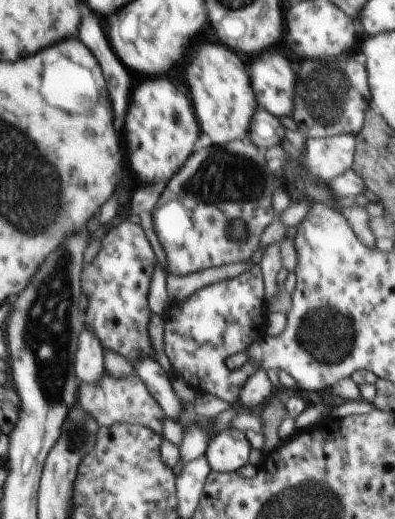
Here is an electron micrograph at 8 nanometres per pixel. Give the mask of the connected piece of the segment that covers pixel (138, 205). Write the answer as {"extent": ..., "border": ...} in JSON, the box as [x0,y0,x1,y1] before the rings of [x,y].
{"extent":[131,181,168,274],"border":[[[156,181],[154,185],[144,185],[144,187],[138,187],[132,195],[131,213],[134,215],[138,222],[142,225],[152,249],[154,249],[154,255],[156,255],[160,267],[164,269],[164,272],[168,274],[168,261],[166,261],[166,253],[160,245],[160,241],[156,235],[152,221],[152,209],[154,205],[160,199],[160,195],[164,191],[164,181]]]}

